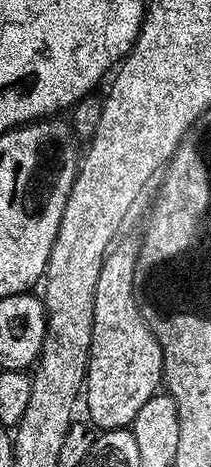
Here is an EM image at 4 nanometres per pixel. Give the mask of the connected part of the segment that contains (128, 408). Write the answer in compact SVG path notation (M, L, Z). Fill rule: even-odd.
M122 241L108 252L101 263L101 275L97 275L97 291L93 299L93 331L91 356L87 358L85 401L87 397L90 424L99 431L128 428L142 405L160 392L163 380L160 341L145 323L137 300L135 264L139 241Z

